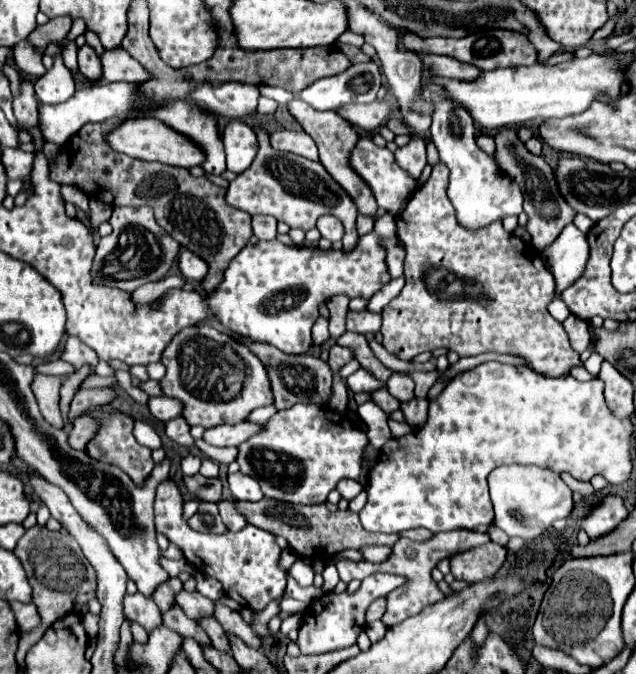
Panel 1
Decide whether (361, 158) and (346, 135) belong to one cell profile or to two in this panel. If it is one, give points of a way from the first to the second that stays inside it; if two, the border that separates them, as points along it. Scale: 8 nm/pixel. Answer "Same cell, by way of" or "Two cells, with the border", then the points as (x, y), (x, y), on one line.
Two cells, with the border (362, 134), (356, 148), (352, 151), (350, 163), (352, 164), (352, 169), (355, 169), (356, 173), (359, 173), (360, 177), (364, 178)

